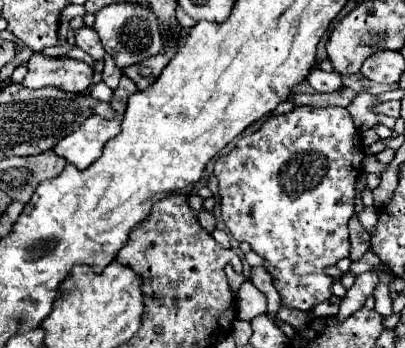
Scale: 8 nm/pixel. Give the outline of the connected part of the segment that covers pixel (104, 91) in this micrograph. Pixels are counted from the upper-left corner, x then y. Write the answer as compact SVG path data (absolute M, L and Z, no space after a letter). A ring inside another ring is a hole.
M100 81L98 85L92 85L92 93L90 93L94 99L100 99L100 101L110 101L110 97L112 97L112 89L104 83L104 81Z

